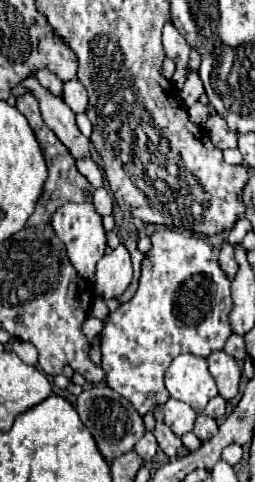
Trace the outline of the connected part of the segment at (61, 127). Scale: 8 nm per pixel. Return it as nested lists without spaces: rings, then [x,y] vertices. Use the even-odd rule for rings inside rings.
[[[33,74],[27,76],[21,82],[21,86],[25,86],[37,98],[45,124],[69,148],[69,152],[75,158],[89,156],[89,138],[85,138],[79,132],[79,128],[75,124],[75,114],[71,112],[71,108],[61,98],[53,96],[47,88],[43,88]]]

